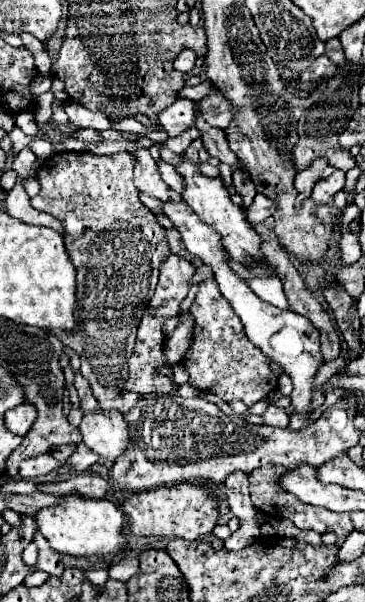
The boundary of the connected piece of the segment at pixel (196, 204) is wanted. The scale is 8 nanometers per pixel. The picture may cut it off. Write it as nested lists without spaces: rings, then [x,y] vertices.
[[[183,161],[183,165],[177,167],[179,175],[185,181],[185,191],[183,191],[183,199],[185,203],[199,215],[199,219],[209,225],[213,231],[217,231],[223,239],[223,245],[227,249],[227,253],[237,261],[237,263],[245,263],[245,265],[259,265],[261,269],[265,269],[269,275],[277,275],[277,269],[269,265],[269,261],[265,259],[263,251],[261,251],[261,237],[259,233],[251,227],[251,223],[247,221],[247,213],[243,207],[233,205],[233,201],[229,199],[229,191],[225,189],[221,177],[211,179],[199,173],[199,169],[195,165],[191,165],[189,161]]]

